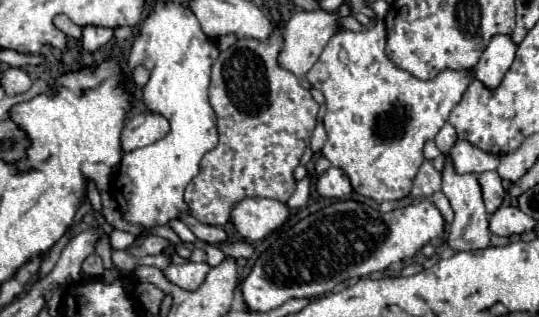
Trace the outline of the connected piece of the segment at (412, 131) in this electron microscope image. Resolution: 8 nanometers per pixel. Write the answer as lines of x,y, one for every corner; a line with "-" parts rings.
382,20
368,30
336,32
320,60
306,74
326,98
324,126
328,140
322,156
346,172
356,194
376,202
400,200
410,194
416,172
424,162
422,148
448,122
452,108
468,88
472,72
444,70
434,80
418,80
398,68
386,54

